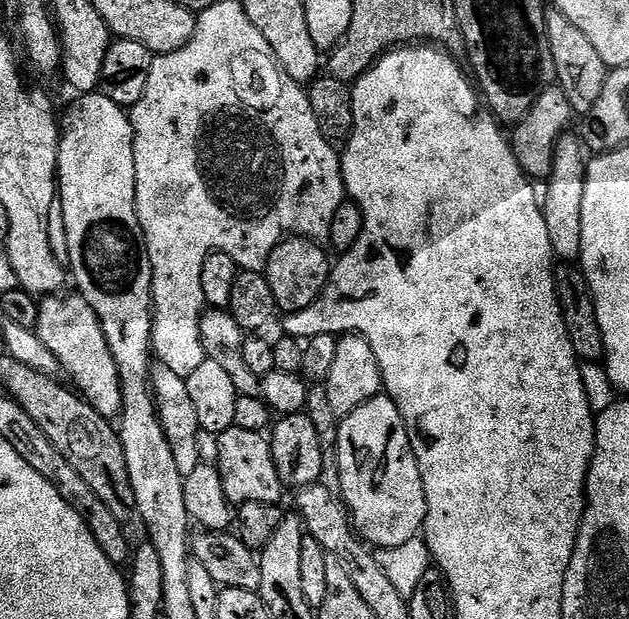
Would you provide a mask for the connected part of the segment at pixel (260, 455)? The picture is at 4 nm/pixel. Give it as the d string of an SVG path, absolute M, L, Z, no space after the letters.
M232 425L227 431L217 434L217 437L219 459L216 466L221 473L229 504L234 507L240 507L247 503L281 505L283 482L275 467L270 438L262 431L247 431L238 425Z

